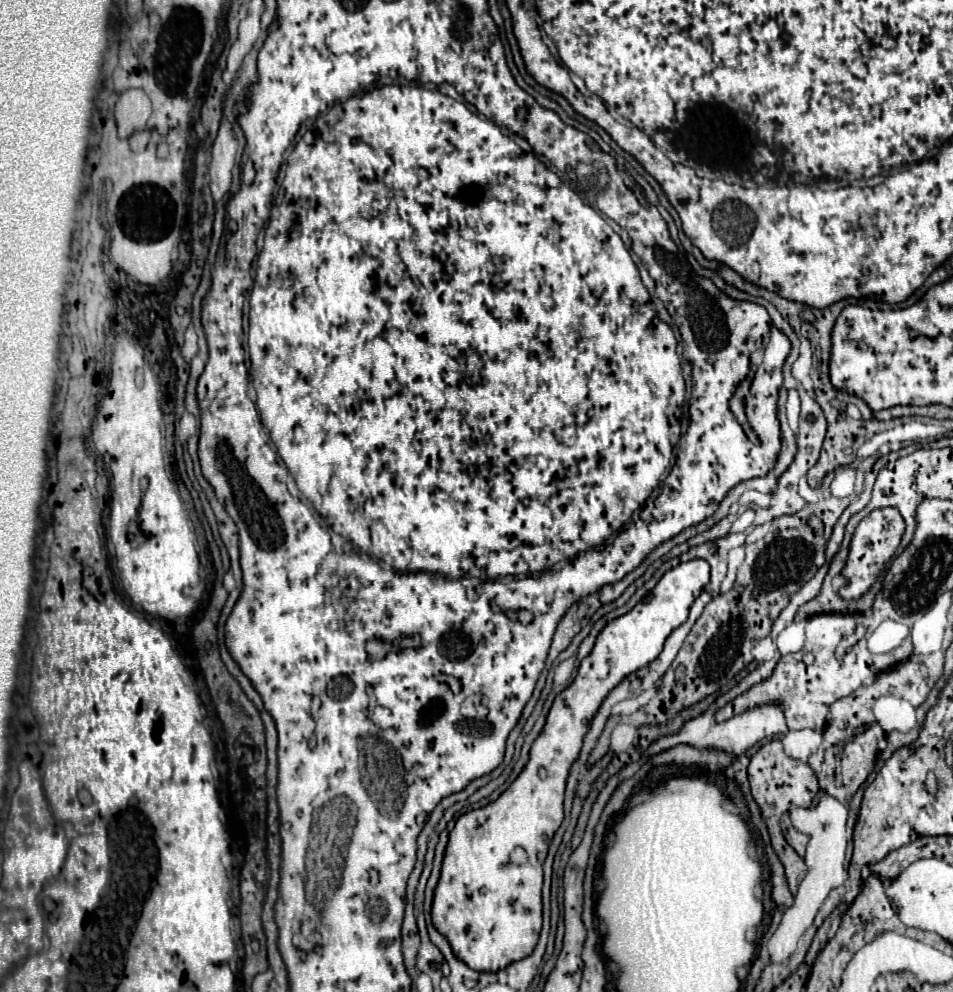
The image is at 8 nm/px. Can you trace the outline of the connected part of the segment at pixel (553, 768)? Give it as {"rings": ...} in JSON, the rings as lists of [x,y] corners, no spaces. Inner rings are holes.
{"rings":[[[704,560],[684,562],[668,570],[660,578],[656,588],[652,590],[650,600],[638,602],[628,614],[608,622],[608,626],[600,632],[594,650],[582,660],[574,682],[556,696],[546,718],[546,726],[542,734],[534,740],[530,760],[520,772],[520,776],[510,784],[510,788],[506,788],[506,792],[498,800],[480,810],[466,812],[456,820],[454,832],[450,834],[444,854],[444,870],[434,892],[432,924],[436,924],[438,932],[444,932],[444,938],[452,944],[452,952],[456,952],[456,956],[460,956],[460,960],[464,960],[464,964],[468,964],[470,968],[476,968],[478,972],[498,972],[500,968],[506,968],[508,964],[532,954],[542,928],[542,864],[548,854],[552,836],[562,824],[566,780],[570,774],[570,766],[580,754],[582,740],[590,728],[590,722],[612,688],[616,688],[626,676],[630,676],[638,668],[658,658],[670,632],[686,622],[690,606],[700,596],[708,580],[710,566]],[[516,846],[522,846],[528,852],[528,862],[524,866],[512,866],[508,860],[510,850]]]}

